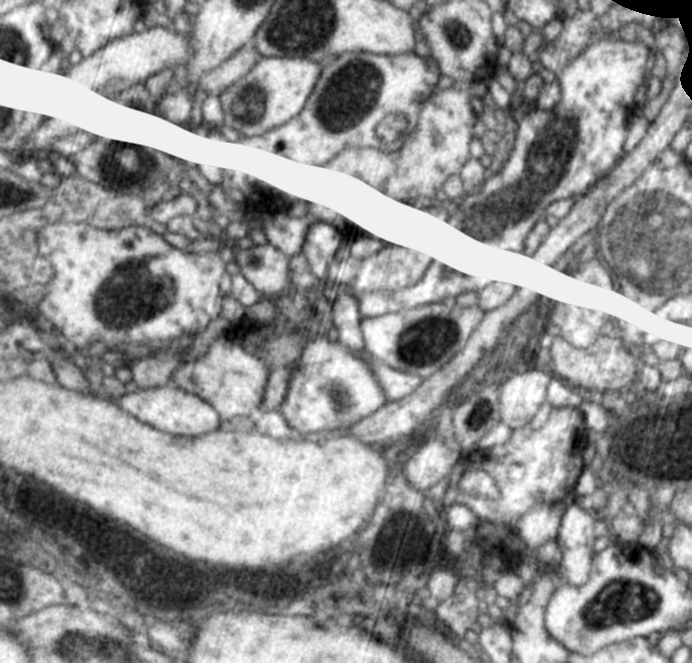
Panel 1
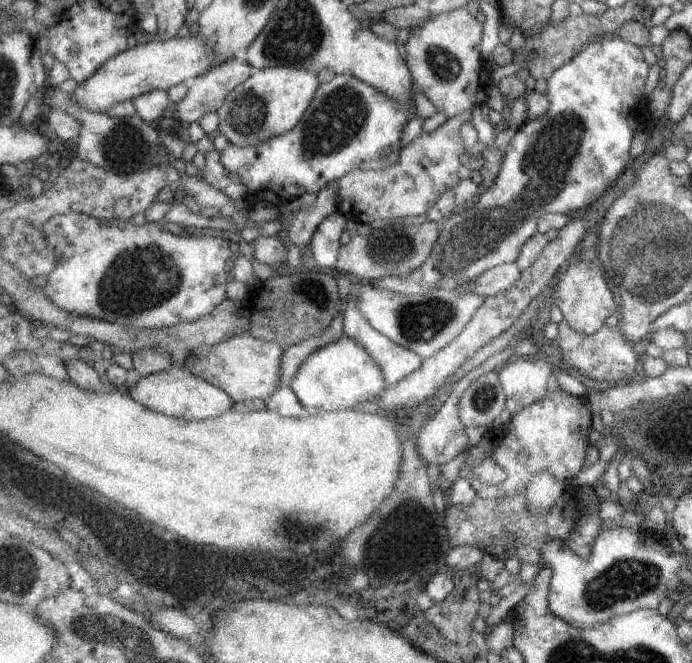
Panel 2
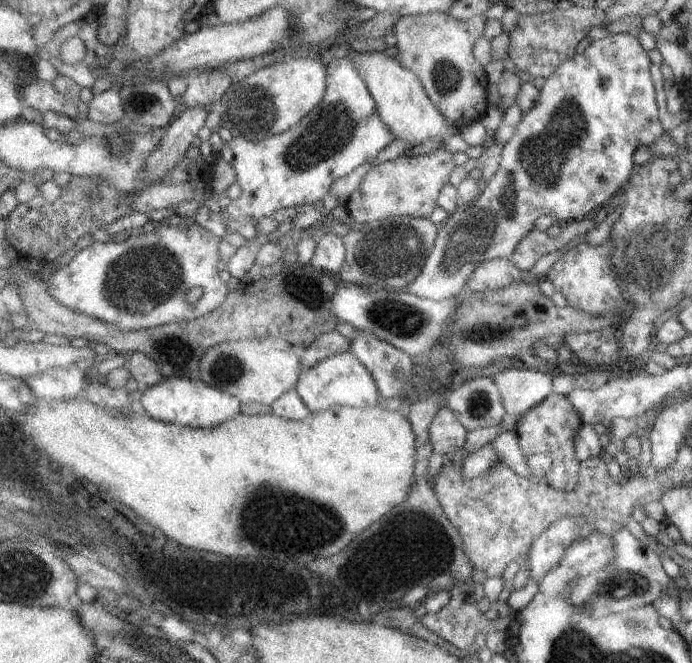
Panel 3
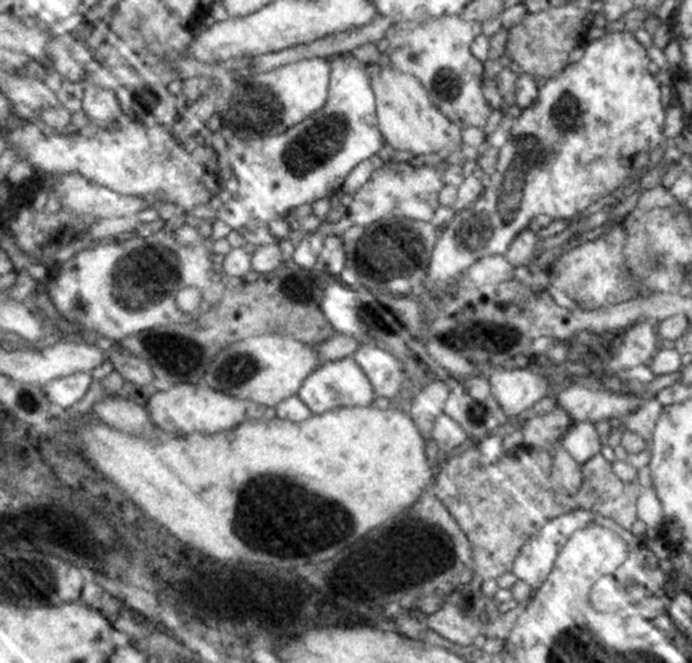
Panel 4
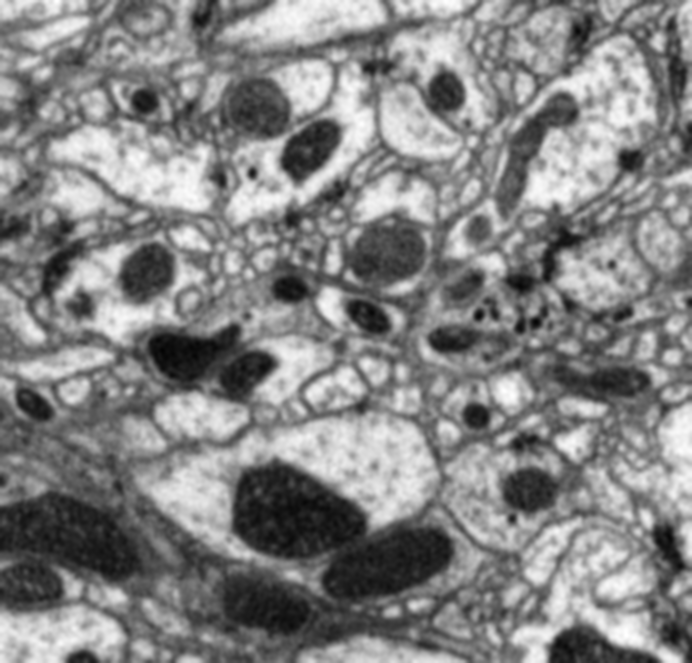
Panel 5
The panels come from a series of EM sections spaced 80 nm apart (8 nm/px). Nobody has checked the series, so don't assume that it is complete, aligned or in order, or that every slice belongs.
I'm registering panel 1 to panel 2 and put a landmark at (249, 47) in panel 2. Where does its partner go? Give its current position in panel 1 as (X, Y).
(253, 35)

